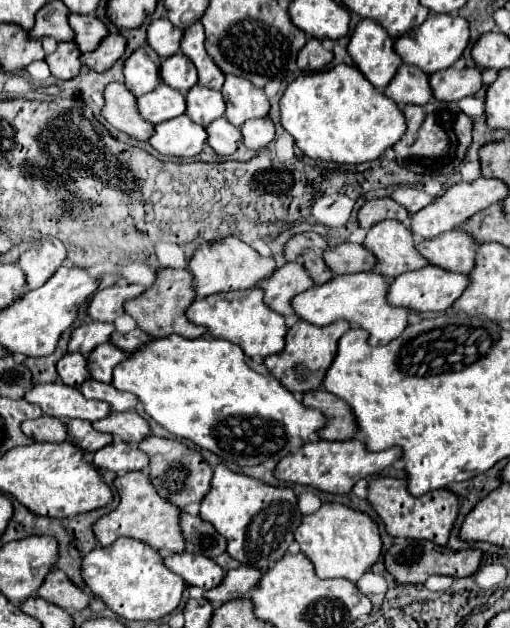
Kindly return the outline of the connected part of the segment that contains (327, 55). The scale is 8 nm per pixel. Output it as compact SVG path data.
M309 38L307 44L303 46L303 50L299 50L297 66L299 66L301 70L317 72L317 70L323 70L331 60L333 60L333 52L323 50L321 40L317 40L317 38Z

